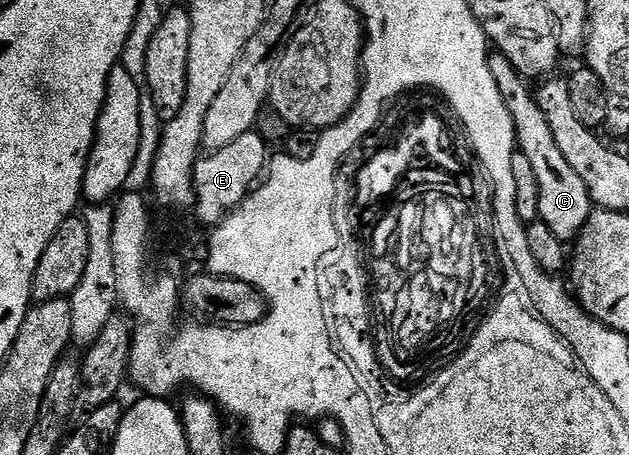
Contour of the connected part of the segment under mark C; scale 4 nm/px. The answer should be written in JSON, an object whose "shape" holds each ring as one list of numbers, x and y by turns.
{"shape":[[497,51,490,53,490,70,492,79,496,79,496,87,500,87,500,99,504,99,504,107,508,107,514,120,514,130,518,133,517,148,528,155,532,168,536,171,536,180,540,183,538,216,541,221,548,223,552,235,567,243,573,242,592,212,588,187,584,187,580,175,572,171,568,159,564,159,560,152,556,138,552,135,552,127,548,127,548,119,544,119,544,111,540,111,537,96,526,86,529,85,527,78,521,77,510,60]]}

